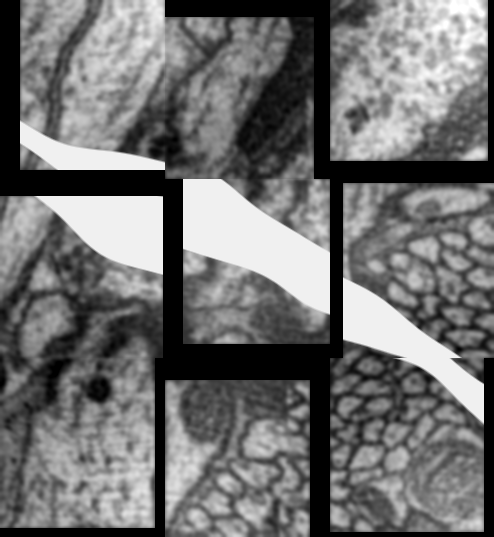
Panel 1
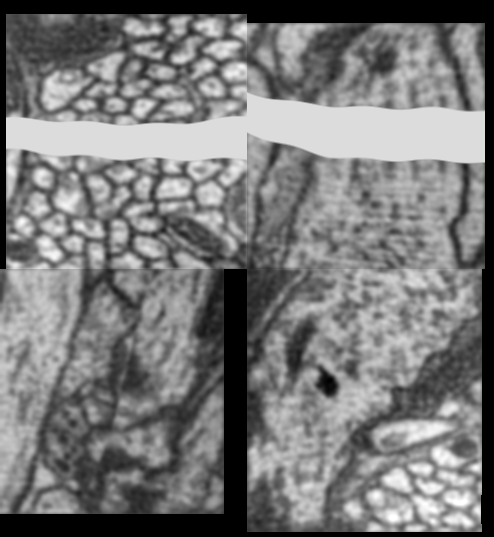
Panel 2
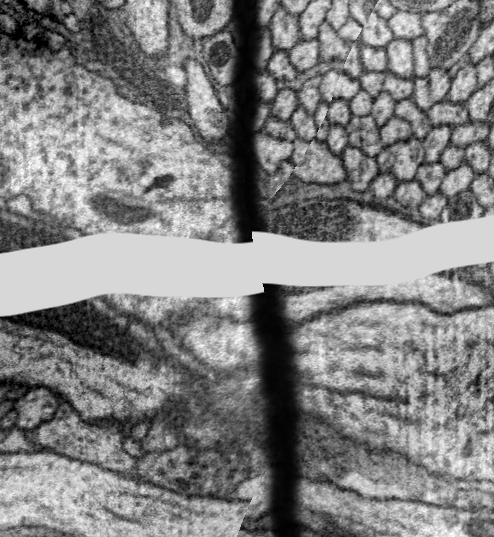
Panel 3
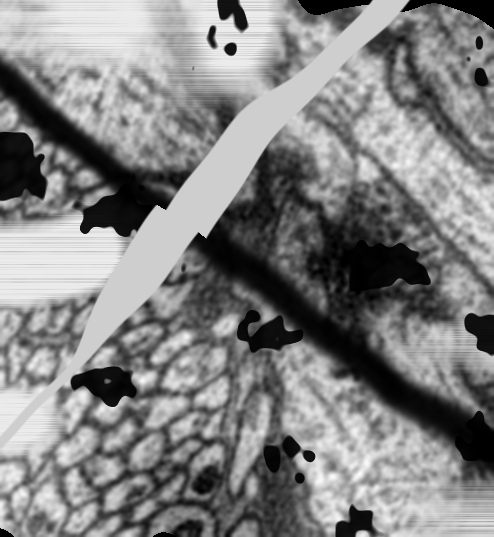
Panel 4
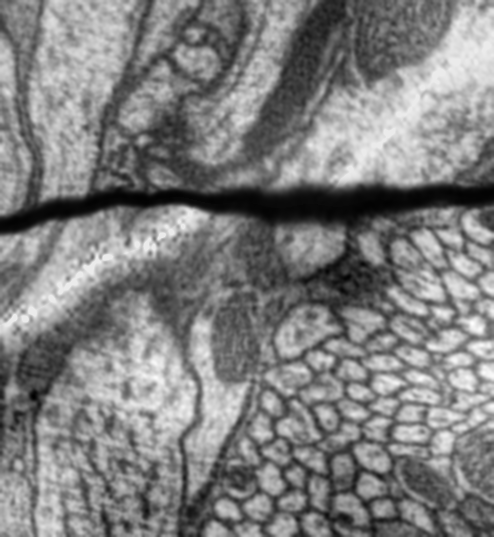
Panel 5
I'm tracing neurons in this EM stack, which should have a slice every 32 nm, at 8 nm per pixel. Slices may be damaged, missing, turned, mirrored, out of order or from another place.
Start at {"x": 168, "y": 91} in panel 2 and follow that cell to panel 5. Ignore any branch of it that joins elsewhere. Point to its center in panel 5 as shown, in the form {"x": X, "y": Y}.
{"x": 417, "y": 377}

